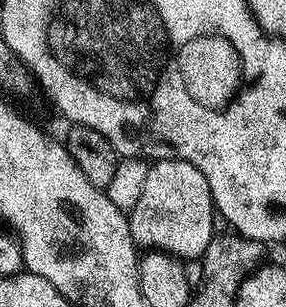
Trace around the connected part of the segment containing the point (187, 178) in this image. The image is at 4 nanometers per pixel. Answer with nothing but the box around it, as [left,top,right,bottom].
[128,159,216,259]

